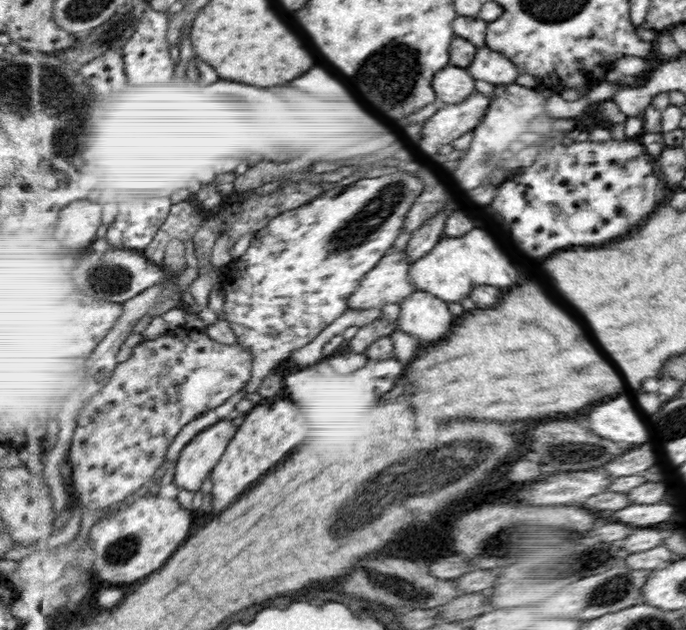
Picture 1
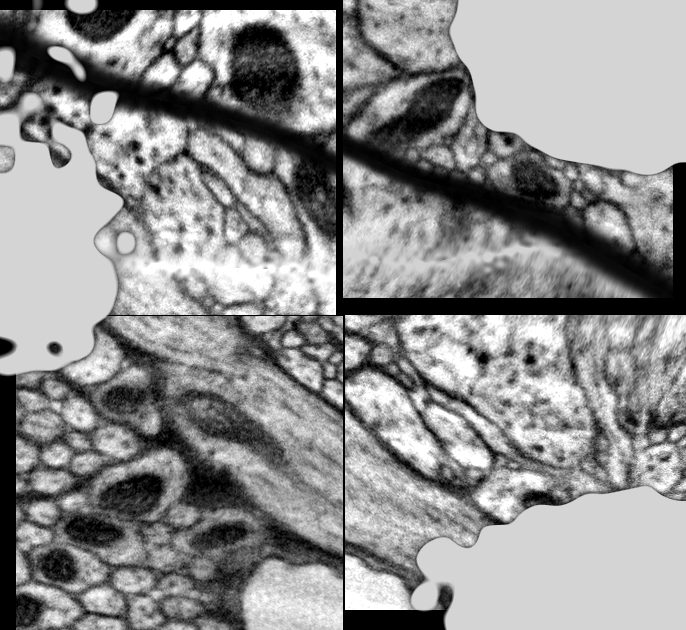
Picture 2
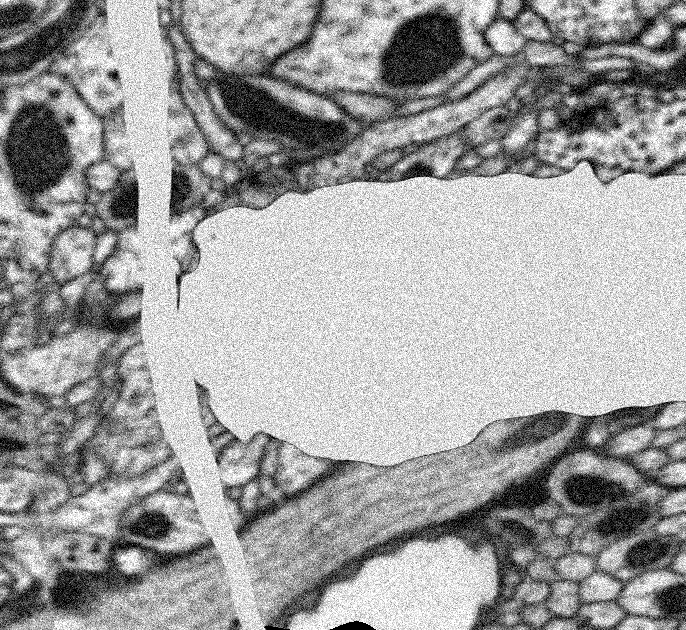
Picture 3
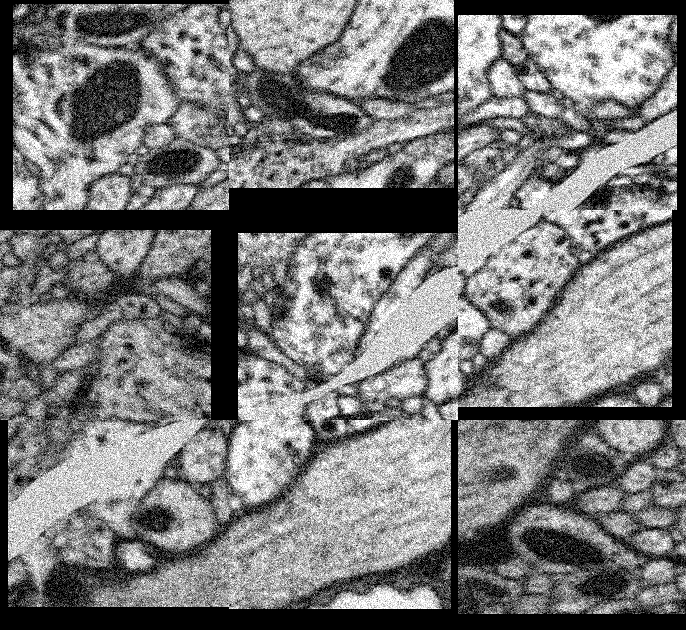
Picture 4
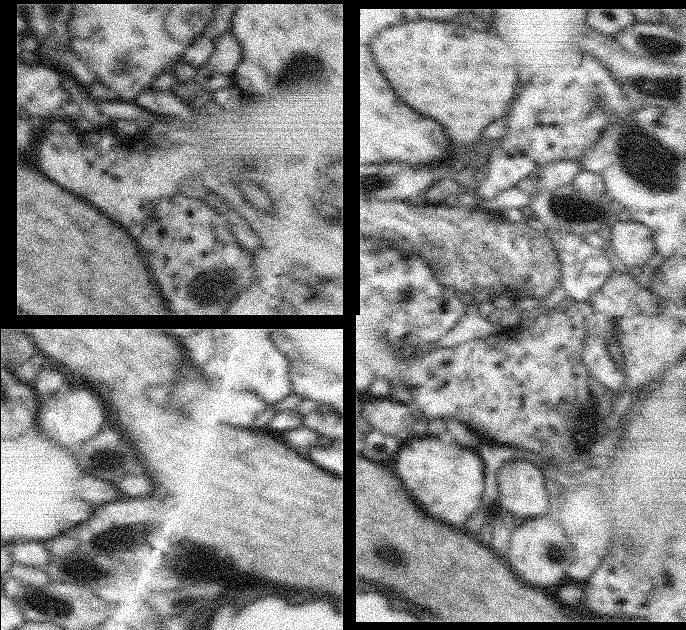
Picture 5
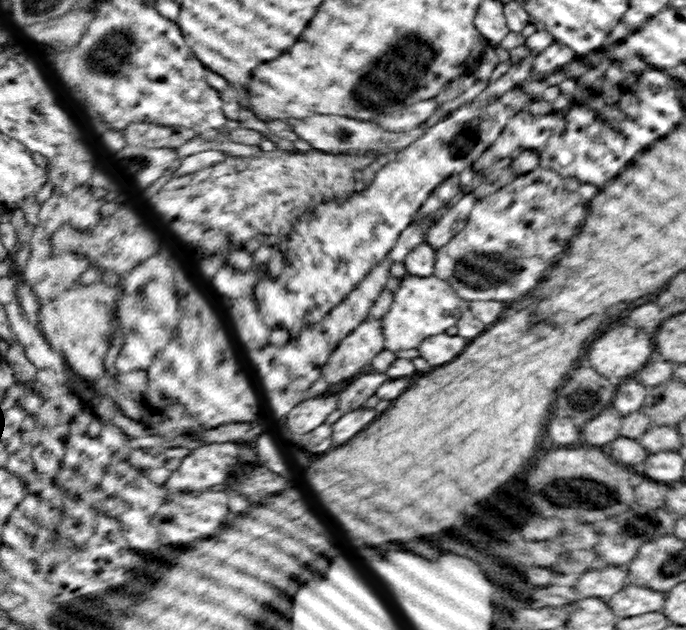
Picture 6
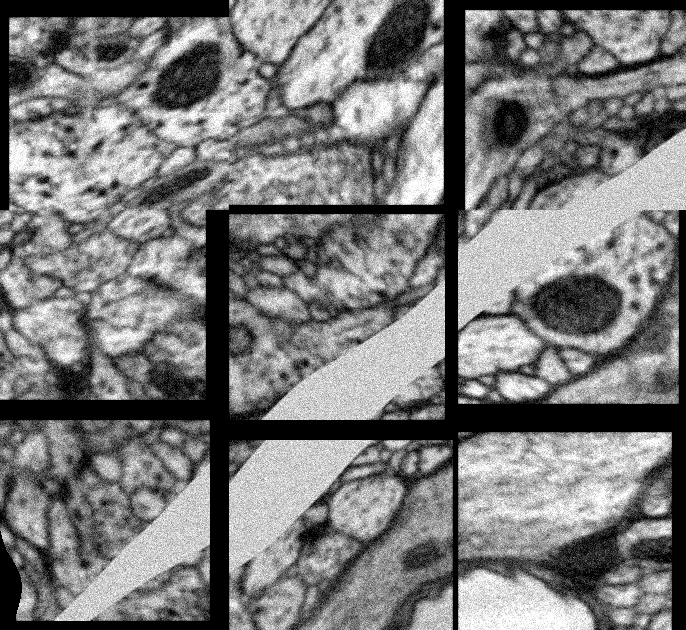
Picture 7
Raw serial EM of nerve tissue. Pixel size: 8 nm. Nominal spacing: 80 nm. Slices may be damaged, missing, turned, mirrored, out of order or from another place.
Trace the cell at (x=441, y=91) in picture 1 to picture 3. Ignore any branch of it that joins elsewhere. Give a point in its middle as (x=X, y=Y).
(x=504, y=36)

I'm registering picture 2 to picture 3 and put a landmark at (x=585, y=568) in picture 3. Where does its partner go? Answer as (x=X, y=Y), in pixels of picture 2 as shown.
(x=109, y=579)

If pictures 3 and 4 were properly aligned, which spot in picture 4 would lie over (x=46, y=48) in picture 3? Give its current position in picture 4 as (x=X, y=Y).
(x=149, y=18)

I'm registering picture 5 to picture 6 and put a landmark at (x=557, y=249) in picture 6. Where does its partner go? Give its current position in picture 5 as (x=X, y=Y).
(x=151, y=281)

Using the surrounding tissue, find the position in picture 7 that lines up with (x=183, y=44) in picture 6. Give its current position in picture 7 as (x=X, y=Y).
(x=236, y=40)

